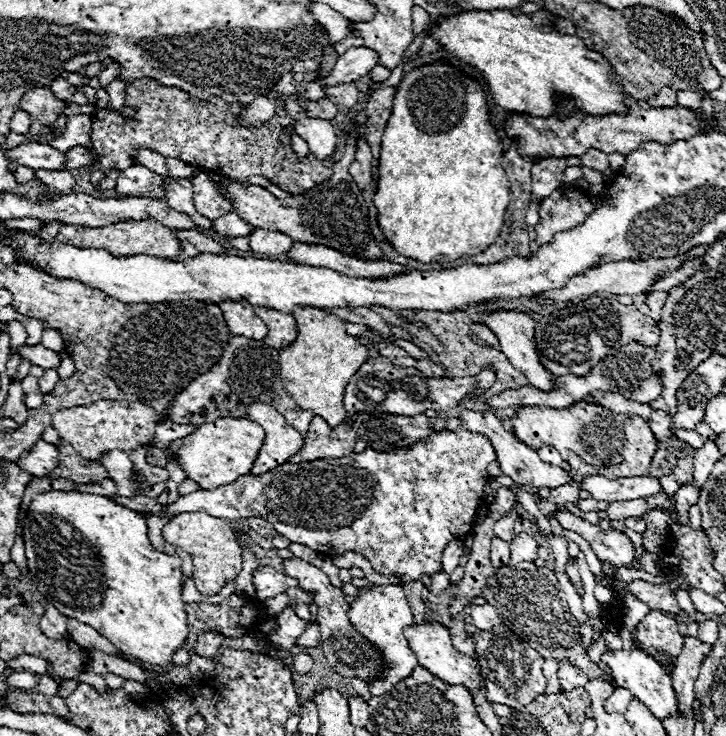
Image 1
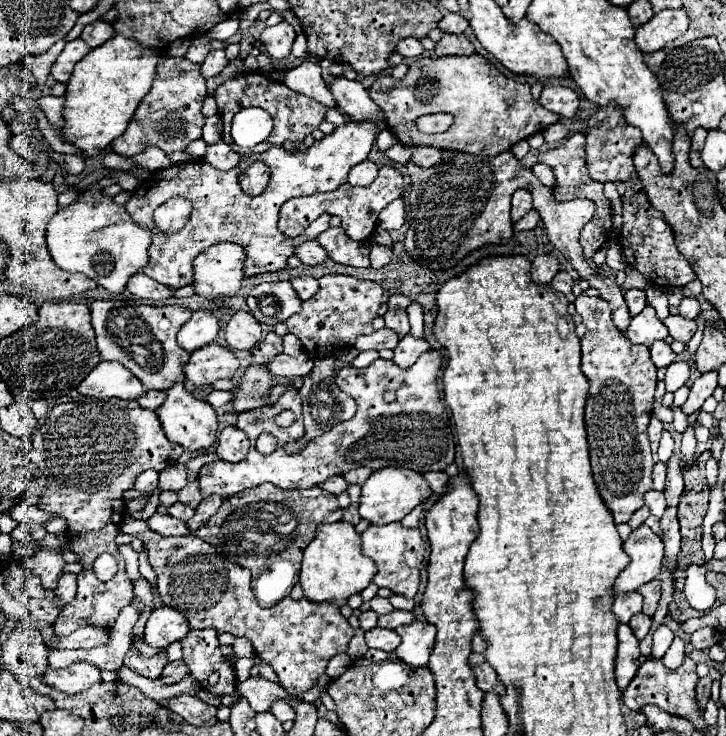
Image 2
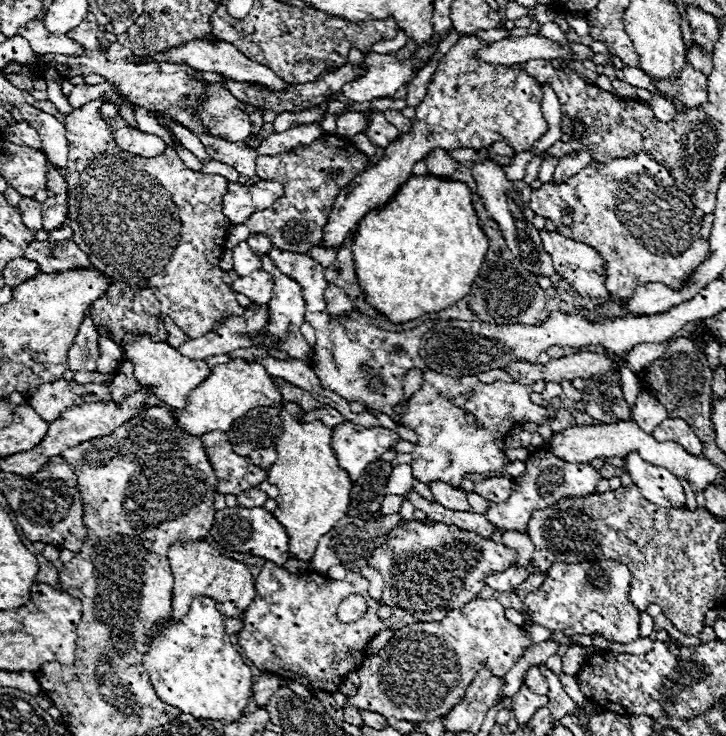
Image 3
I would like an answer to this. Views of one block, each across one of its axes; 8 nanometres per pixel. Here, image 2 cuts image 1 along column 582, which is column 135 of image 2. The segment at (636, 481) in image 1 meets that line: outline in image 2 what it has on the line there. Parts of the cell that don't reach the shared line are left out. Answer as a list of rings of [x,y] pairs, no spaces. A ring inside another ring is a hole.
[[[156,470],[142,472],[134,482],[134,490],[138,490],[138,492],[152,492],[156,488],[158,488],[158,472]]]

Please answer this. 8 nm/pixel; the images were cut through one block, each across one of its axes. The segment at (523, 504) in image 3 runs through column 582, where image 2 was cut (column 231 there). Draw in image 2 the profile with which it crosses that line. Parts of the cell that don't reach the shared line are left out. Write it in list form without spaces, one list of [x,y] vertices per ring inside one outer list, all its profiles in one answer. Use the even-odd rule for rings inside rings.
[[[436,350],[424,352],[418,362],[410,368],[398,368],[396,364],[378,358],[368,368],[342,368],[338,370],[338,386],[358,402],[358,412],[354,418],[338,424],[330,432],[308,440],[308,444],[294,454],[284,450],[288,440],[298,440],[304,436],[304,424],[298,416],[288,428],[274,424],[274,416],[286,410],[286,394],[272,406],[262,408],[262,420],[254,424],[256,414],[242,412],[238,414],[238,428],[244,430],[250,438],[250,450],[240,462],[214,462],[206,464],[198,482],[202,488],[202,496],[220,494],[224,500],[258,484],[270,482],[278,488],[286,490],[306,490],[322,484],[330,476],[346,474],[354,468],[366,466],[372,470],[380,468],[408,468],[420,474],[426,472],[444,472],[456,454],[456,442],[450,430],[450,416],[440,402],[438,394],[438,372],[442,368],[444,356]],[[394,390],[394,402],[384,400],[384,392]],[[262,432],[270,432],[278,438],[278,448],[270,456],[262,456],[254,444]],[[410,438],[410,440],[398,440]]]

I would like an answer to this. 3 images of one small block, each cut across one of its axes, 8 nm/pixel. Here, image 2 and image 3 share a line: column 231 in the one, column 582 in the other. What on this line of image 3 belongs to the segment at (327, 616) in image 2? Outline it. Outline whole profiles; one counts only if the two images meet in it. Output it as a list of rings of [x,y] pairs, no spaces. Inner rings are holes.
[[[594,560],[578,564],[556,562],[552,568],[548,568],[542,586],[536,592],[526,594],[524,604],[532,614],[532,622],[552,632],[562,632],[566,636],[602,634],[612,642],[630,644],[640,638],[640,612],[628,600],[630,580],[630,570],[616,560]]]

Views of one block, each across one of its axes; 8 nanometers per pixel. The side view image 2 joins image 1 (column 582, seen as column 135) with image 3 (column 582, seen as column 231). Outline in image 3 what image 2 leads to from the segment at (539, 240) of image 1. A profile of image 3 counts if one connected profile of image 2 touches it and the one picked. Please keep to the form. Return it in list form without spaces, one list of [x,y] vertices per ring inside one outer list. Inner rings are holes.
[[[646,152],[632,154],[628,158],[614,158],[608,164],[594,160],[582,172],[562,184],[544,182],[540,188],[532,190],[530,208],[536,216],[552,220],[556,232],[562,236],[584,242],[602,254],[606,260],[606,288],[610,290],[612,300],[618,302],[632,296],[632,292],[646,282],[660,282],[672,290],[680,290],[710,252],[708,242],[698,234],[700,222],[694,216],[694,204],[690,196],[680,192],[670,172]],[[566,210],[572,212],[570,226],[562,224],[562,214]]]

